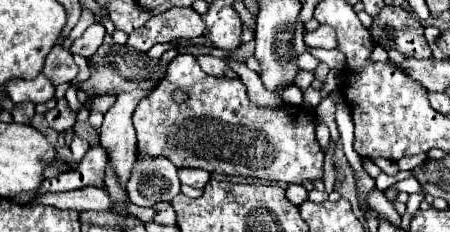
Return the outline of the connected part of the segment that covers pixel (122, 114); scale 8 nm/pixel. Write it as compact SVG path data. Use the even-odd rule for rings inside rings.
M148 90L122 92L118 94L116 104L104 114L100 144L106 148L122 184L130 178L130 170L136 160L136 132L132 126L132 114L146 94Z

